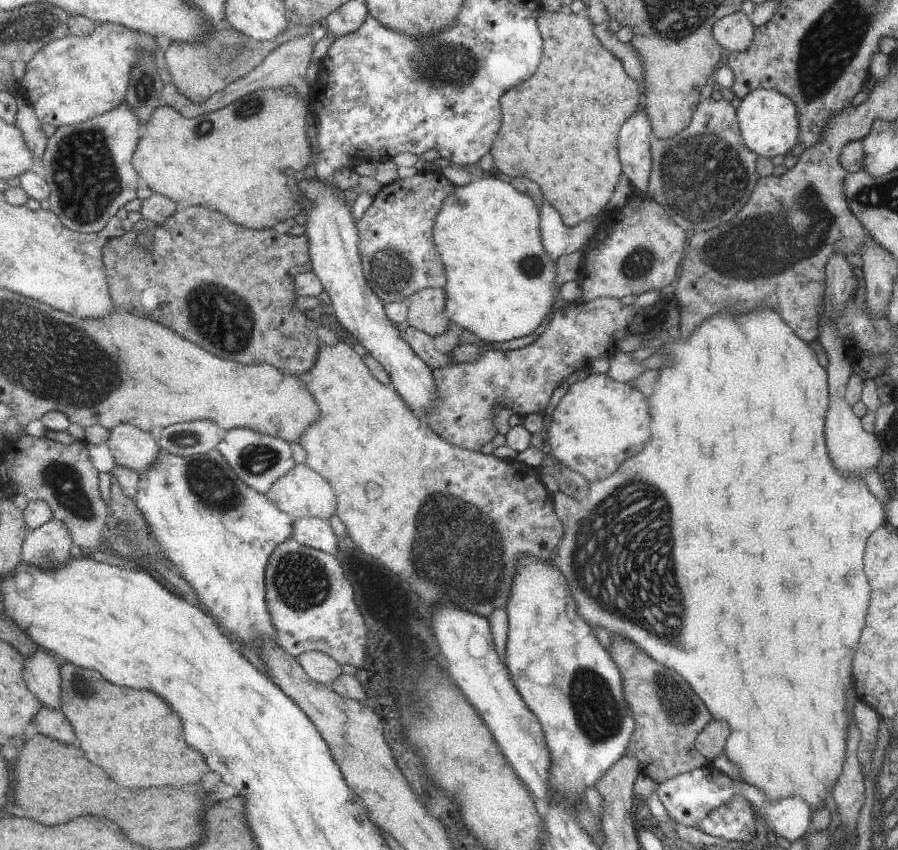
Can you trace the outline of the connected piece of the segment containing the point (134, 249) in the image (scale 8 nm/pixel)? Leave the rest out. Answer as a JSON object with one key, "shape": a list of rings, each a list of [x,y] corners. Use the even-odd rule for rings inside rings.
{"shape":[[[191,205],[184,206],[179,209],[165,224],[153,224],[149,220],[141,218],[130,231],[127,231],[121,237],[115,237],[111,239],[103,250],[103,258],[105,261],[107,278],[109,281],[109,290],[113,294],[113,300],[117,302],[117,306],[121,308],[121,302],[129,302],[129,306],[133,306],[135,314],[141,317],[155,318],[155,322],[161,322],[165,326],[171,326],[177,334],[181,334],[183,338],[189,338],[191,342],[199,344],[201,348],[209,350],[211,354],[217,354],[225,360],[233,360],[235,362],[243,364],[270,364],[273,368],[277,368],[283,374],[287,376],[297,376],[298,374],[307,373],[317,362],[319,357],[319,350],[322,346],[322,342],[317,338],[318,323],[314,320],[309,320],[305,316],[304,311],[299,310],[295,306],[298,296],[295,292],[294,280],[301,273],[314,270],[312,255],[310,254],[309,237],[307,234],[299,235],[298,237],[291,236],[289,233],[279,234],[273,229],[261,229],[255,230],[250,228],[243,228],[243,226],[237,226],[233,220],[229,220],[227,216],[219,214],[217,210],[212,207],[205,207],[203,205]],[[143,232],[153,232],[153,246],[151,250],[143,248],[139,244],[139,234]],[[141,302],[159,302],[161,306],[157,310],[151,310],[147,306],[141,306]]]}

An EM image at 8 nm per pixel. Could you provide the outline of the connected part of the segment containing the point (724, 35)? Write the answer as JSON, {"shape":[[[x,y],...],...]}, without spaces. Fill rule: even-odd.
{"shape":[[[741,11],[720,18],[712,26],[713,38],[730,52],[745,52],[753,40],[754,26]]]}

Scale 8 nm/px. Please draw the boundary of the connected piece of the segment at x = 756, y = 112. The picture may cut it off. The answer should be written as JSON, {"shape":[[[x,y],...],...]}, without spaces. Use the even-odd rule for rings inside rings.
{"shape":[[[755,89],[741,98],[736,108],[737,122],[744,145],[759,158],[784,156],[797,141],[797,112],[789,98],[767,89]]]}

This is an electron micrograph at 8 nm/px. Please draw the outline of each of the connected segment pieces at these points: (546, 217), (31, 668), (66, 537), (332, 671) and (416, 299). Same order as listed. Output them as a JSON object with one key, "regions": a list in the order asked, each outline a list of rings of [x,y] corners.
{"regions":[[[[547,200],[543,202],[539,216],[541,216],[541,222],[539,222],[541,240],[543,240],[545,250],[555,260],[555,264],[558,258],[567,255],[567,253],[571,254],[577,250],[584,251],[594,236],[592,220],[582,222],[576,227],[567,226],[563,222],[561,214]]],[[[41,648],[33,652],[33,656],[25,659],[25,684],[37,698],[44,703],[44,706],[61,709],[61,669],[57,660]]],[[[54,518],[45,526],[30,531],[23,544],[22,560],[41,570],[61,568],[67,564],[67,560],[73,560],[73,543],[69,528]]],[[[321,651],[305,652],[299,655],[298,659],[305,672],[317,682],[331,685],[331,682],[335,682],[343,674],[342,664]]],[[[427,288],[404,300],[409,308],[408,323],[427,334],[441,336],[449,330],[452,322],[445,316],[446,290]]]]}

